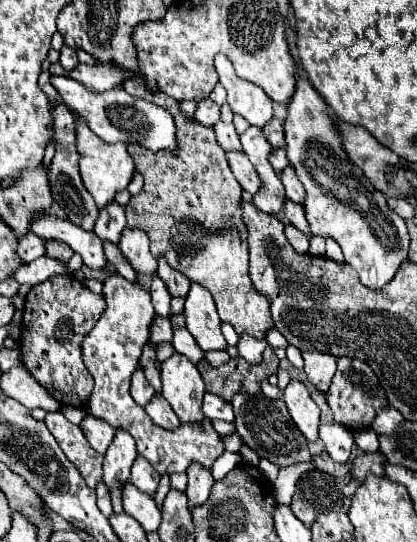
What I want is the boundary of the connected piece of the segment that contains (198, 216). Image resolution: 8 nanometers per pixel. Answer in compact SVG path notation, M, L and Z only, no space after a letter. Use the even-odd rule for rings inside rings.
M138 78L126 79L122 86L132 96L164 106L174 116L178 138L176 154L164 150L152 152L142 144L128 144L136 170L144 178L144 188L126 206L128 226L148 232L150 250L156 258L164 254L172 268L182 272L190 282L210 290L222 322L232 324L238 334L248 332L258 340L266 338L266 332L274 328L274 320L268 300L254 288L248 272L246 226L238 212L242 186L230 172L224 150L216 142L214 128L198 122L190 124L182 116L178 100L161 91L149 92Z

